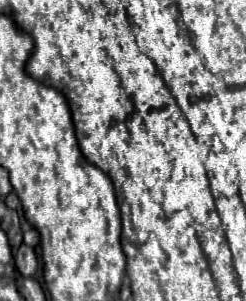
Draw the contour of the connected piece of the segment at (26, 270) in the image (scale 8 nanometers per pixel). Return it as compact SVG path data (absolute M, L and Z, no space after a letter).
M22 243L20 249L18 249L18 253L16 253L16 265L18 265L18 271L20 271L24 277L32 277L32 275L36 273L36 267L38 267L34 249Z

